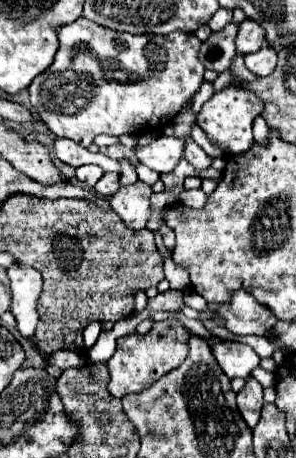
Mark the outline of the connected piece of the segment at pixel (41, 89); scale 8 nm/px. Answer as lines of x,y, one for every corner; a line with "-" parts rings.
80,17
74,23
64,25
58,31
58,39
60,47
54,63
28,87
30,103
38,111
42,123
46,123
56,137
70,137
82,147
88,147
100,133
118,137
124,133
140,135
150,129
160,129
176,117
176,111
182,109
204,81
204,67
198,61
202,43
194,33
174,31
170,35
132,35
106,29

